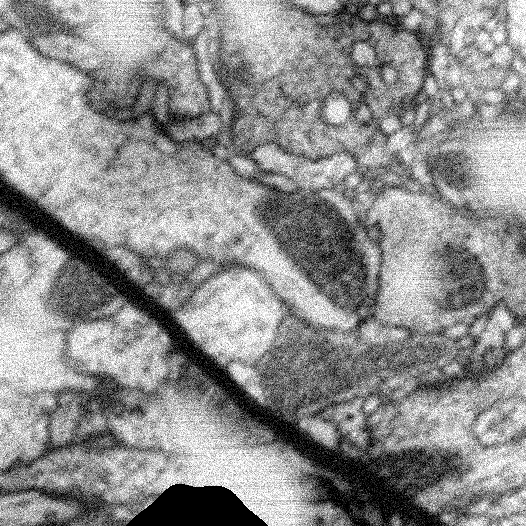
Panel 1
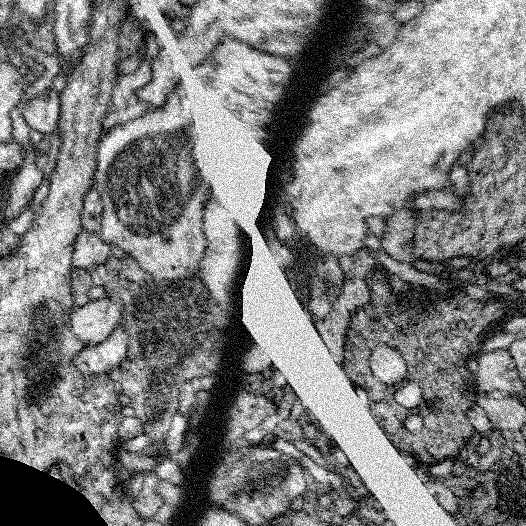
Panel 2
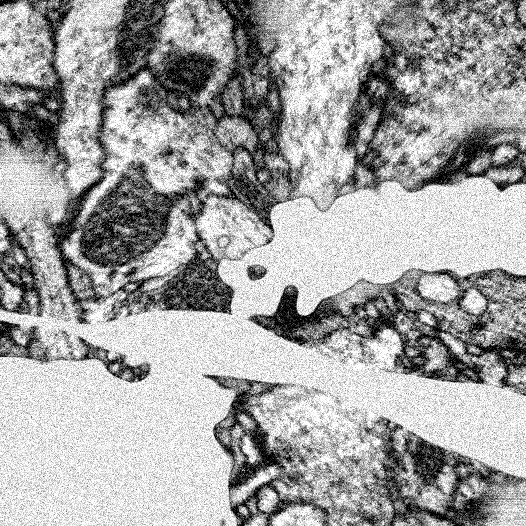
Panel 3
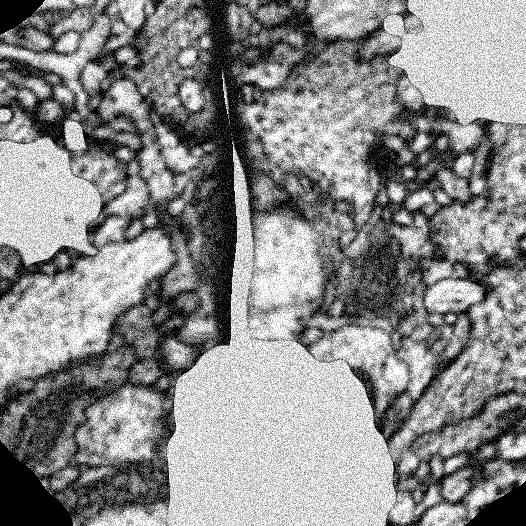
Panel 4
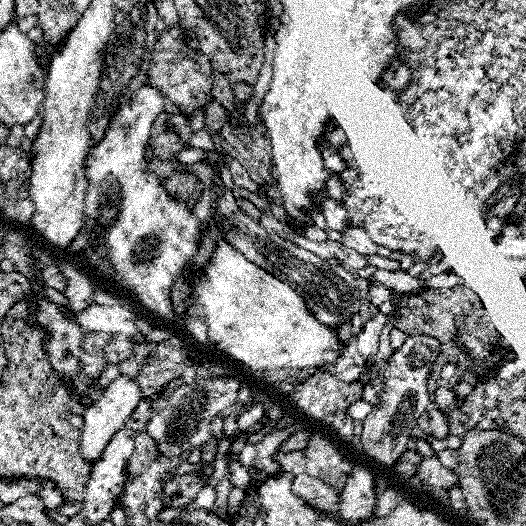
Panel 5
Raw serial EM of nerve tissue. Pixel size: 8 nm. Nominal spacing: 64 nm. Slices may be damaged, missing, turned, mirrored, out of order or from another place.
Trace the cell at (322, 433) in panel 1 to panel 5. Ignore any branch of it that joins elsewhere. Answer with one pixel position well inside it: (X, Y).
(107, 417)

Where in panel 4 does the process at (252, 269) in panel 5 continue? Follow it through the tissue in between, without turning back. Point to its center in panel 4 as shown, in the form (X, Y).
(260, 273)

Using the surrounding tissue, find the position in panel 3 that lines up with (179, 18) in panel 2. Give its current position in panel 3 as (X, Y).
(58, 100)

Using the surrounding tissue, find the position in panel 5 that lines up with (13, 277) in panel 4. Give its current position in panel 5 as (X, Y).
(409, 59)

